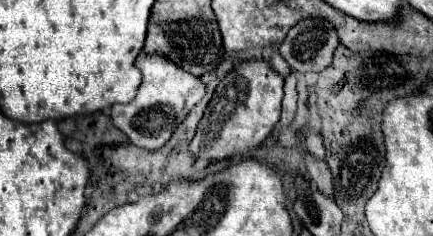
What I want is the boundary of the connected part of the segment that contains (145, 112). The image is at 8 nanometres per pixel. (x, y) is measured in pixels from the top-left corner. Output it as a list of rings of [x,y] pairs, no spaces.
[[[138,55],[136,67],[142,73],[142,83],[138,87],[136,97],[130,103],[112,105],[112,123],[120,131],[128,135],[128,139],[142,149],[160,149],[174,129],[184,121],[188,111],[204,97],[206,87],[192,73],[184,73],[184,69],[176,69],[172,61],[164,61],[164,57],[144,57]]]

